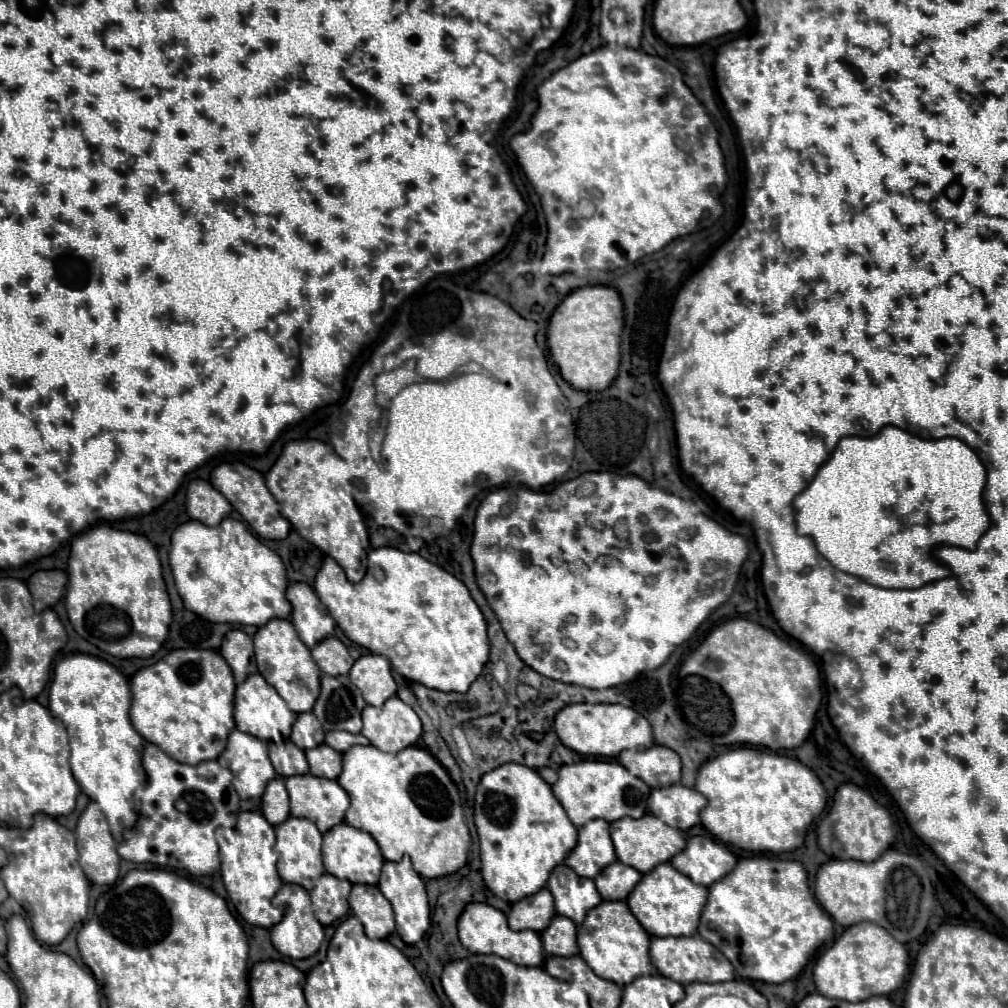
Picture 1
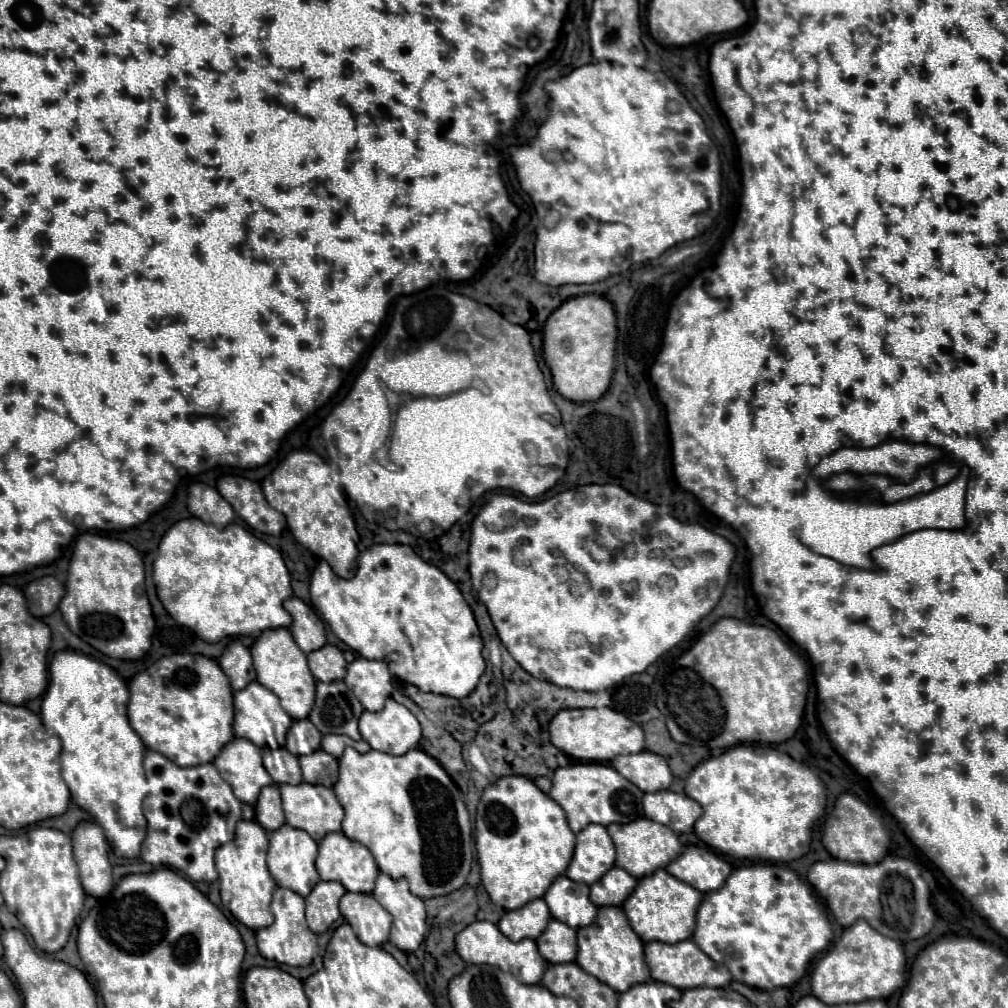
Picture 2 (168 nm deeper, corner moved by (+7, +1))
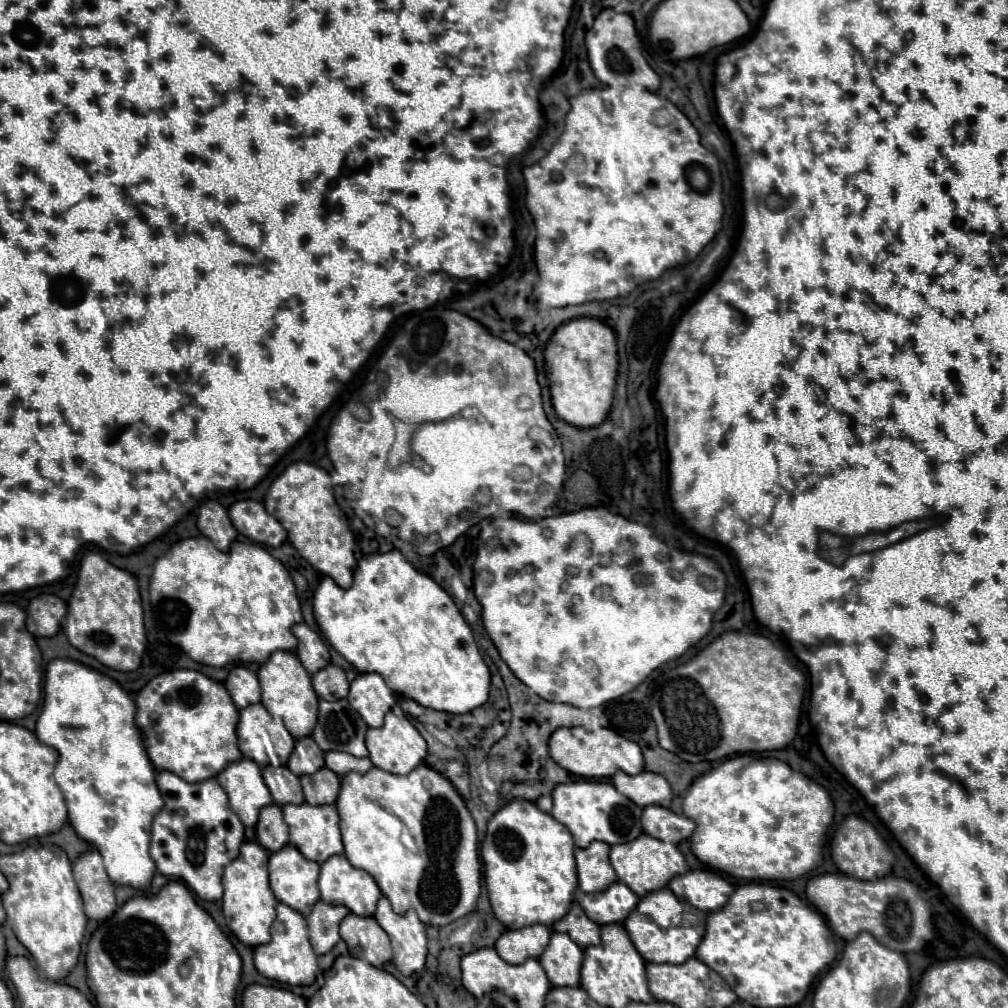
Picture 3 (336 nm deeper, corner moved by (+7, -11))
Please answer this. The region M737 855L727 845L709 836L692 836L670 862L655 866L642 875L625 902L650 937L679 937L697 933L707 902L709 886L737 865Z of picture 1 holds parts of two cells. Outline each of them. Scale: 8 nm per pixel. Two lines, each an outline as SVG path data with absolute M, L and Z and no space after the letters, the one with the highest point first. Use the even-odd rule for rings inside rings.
M711 835L692 836L687 839L685 847L670 859L669 864L674 866L679 873L685 874L687 878L690 878L691 882L709 887L711 883L723 878L723 875L729 874L737 865L737 859L737 855L715 837Z
M663 862L642 875L625 902L650 937L690 936L697 933L708 894L709 887L691 882L669 862Z

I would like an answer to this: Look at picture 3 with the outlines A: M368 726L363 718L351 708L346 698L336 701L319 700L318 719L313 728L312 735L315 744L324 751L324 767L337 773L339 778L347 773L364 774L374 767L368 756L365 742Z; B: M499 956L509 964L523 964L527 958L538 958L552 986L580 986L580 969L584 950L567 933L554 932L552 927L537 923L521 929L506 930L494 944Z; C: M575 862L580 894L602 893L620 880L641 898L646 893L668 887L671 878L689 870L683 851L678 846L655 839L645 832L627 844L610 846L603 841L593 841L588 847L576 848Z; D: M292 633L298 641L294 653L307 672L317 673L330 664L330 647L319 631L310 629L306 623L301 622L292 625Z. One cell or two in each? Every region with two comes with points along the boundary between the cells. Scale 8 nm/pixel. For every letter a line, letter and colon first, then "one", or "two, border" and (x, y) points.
A: two, border (324, 752), (327, 750), (342, 750), (354, 756), (367, 756)
B: two, border (553, 931), (546, 947), (538, 957)
C: two, border (610, 846), (609, 862), (618, 879)
D: one

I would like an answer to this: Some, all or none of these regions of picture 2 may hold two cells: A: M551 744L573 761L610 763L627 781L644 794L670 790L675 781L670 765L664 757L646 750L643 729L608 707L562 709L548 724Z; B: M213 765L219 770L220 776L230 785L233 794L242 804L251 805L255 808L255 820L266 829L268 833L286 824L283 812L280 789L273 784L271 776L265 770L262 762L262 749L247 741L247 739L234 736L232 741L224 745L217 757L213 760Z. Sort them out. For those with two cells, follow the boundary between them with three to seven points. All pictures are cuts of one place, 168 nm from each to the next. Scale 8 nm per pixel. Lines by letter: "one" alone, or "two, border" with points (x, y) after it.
A: two, border (645, 750), (617, 755), (610, 762)
B: two, border (272, 784), (267, 785), (259, 793), (255, 805)

